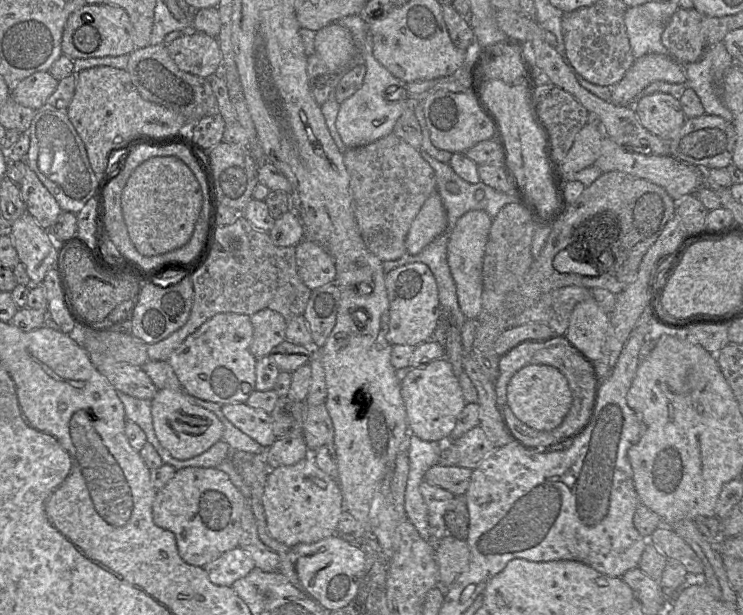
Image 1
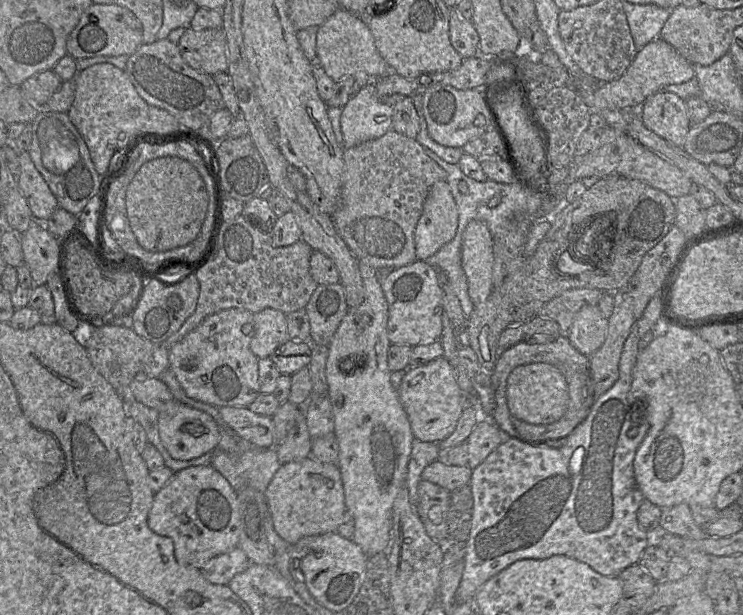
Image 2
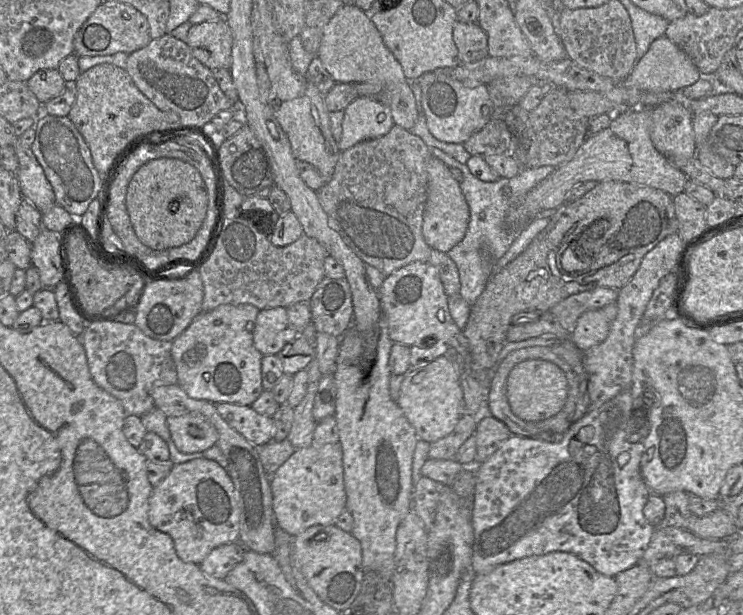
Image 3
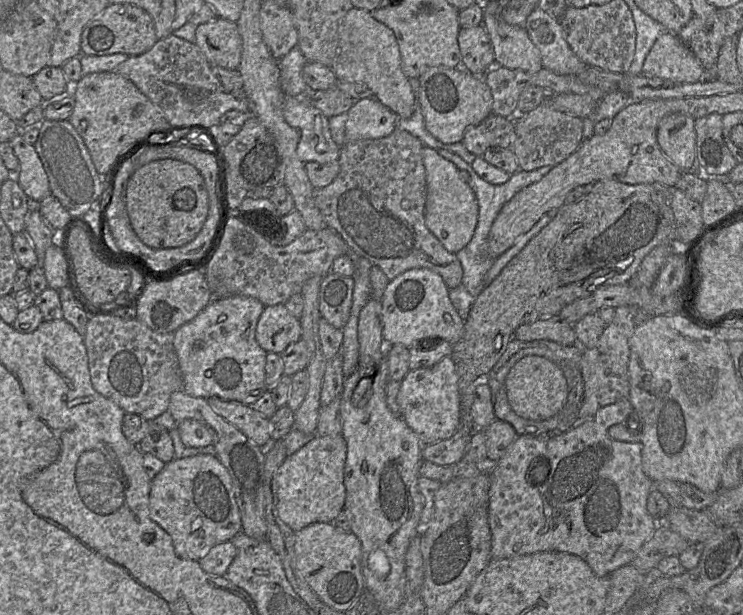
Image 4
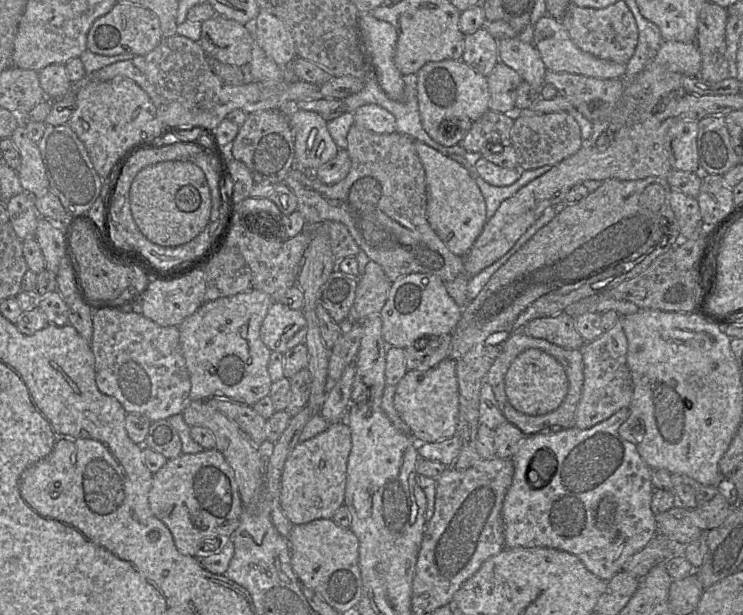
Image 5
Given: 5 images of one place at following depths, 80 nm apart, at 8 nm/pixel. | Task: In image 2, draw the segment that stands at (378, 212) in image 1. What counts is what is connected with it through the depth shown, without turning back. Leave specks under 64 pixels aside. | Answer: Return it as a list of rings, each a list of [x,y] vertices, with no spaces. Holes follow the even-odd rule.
[[[390,129],[385,135],[363,142],[357,146],[344,150],[344,171],[342,177],[342,187],[340,193],[340,206],[331,215],[337,233],[344,240],[350,251],[361,262],[365,262],[373,268],[399,268],[414,262],[416,258],[414,232],[421,217],[424,202],[427,198],[430,188],[434,183],[440,180],[446,180],[447,173],[435,161],[433,161],[423,149],[423,146],[416,139],[408,138]]]

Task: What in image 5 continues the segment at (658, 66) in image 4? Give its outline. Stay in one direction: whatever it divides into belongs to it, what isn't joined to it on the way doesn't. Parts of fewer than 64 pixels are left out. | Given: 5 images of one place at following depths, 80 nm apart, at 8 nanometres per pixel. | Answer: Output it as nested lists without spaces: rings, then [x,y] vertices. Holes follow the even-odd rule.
[[[664,40],[654,61],[686,76],[698,76],[701,70],[701,53],[696,43]]]

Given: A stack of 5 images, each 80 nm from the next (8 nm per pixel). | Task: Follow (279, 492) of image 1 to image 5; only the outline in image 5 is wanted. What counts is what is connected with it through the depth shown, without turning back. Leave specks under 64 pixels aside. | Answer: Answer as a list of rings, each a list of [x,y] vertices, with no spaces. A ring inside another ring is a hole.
[[[345,421],[330,424],[320,434],[299,442],[285,461],[280,482],[280,507],[292,525],[332,519],[344,504],[351,433]]]

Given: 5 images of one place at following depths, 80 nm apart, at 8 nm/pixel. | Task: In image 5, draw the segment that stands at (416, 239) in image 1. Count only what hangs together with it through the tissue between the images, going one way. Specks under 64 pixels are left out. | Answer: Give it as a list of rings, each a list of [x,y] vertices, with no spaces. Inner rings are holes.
[[[414,140],[413,144],[426,174],[427,220],[446,247],[464,257],[487,222],[484,197],[469,171],[461,164],[421,141]]]

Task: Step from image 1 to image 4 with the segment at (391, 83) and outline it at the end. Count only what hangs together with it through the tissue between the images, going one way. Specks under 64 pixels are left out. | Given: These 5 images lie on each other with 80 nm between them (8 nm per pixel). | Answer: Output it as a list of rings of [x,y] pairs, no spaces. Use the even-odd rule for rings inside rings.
[[[374,97],[357,100],[347,112],[344,142],[387,137],[397,121],[397,115]]]

